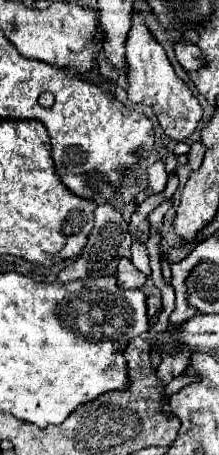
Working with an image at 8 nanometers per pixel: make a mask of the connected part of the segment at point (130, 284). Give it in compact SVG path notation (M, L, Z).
M122 258L118 262L118 284L122 284L124 290L128 288L142 288L144 282L146 282L146 276L142 276L142 272L128 260L128 258Z

